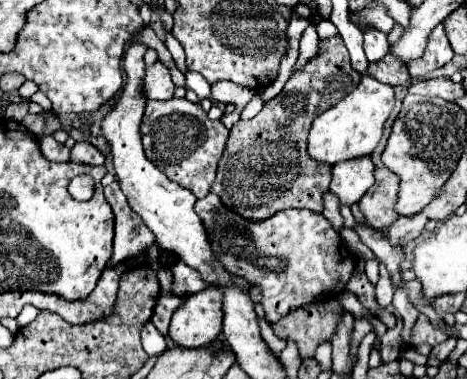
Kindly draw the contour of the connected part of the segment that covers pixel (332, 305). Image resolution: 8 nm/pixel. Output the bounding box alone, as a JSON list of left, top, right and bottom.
[271,299,341,357]

